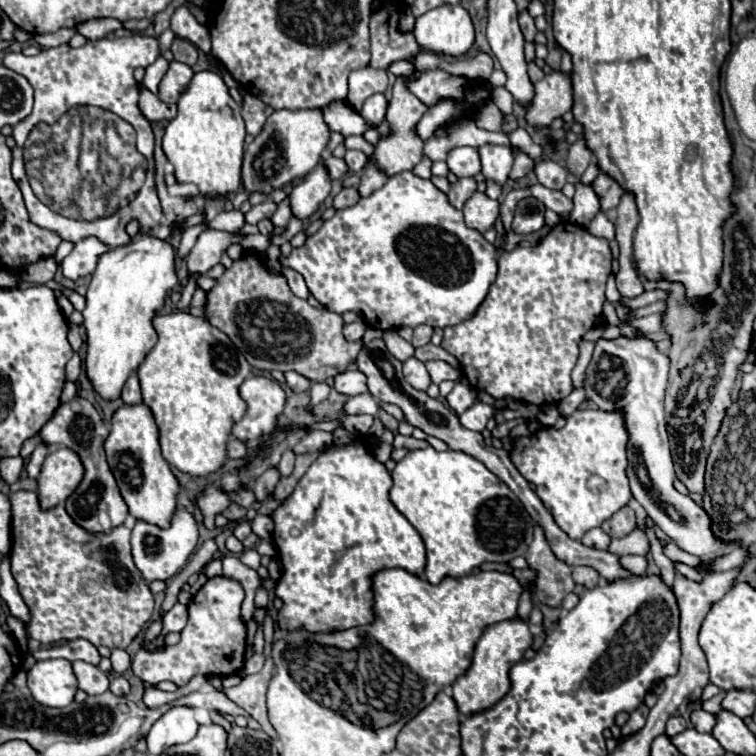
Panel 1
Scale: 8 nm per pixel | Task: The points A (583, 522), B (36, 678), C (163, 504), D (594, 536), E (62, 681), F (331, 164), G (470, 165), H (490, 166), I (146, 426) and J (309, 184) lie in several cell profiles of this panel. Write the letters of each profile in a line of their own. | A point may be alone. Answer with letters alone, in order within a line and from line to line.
A
B E
C I
D
F
G
H
J

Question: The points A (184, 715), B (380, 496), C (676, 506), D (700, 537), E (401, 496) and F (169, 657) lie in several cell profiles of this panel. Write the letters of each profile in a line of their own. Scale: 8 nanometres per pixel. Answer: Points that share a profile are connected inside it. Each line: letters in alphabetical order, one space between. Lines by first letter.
A
B
C D
E
F

